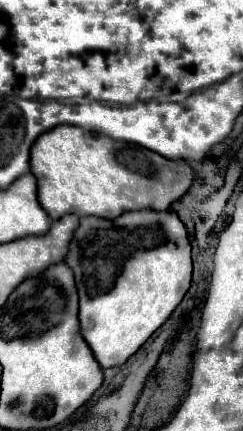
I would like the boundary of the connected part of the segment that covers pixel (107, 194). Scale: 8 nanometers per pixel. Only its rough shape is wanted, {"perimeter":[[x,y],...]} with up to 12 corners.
{"perimeter":[[60,125],[32,145],[52,221],[168,211],[194,169]]}

